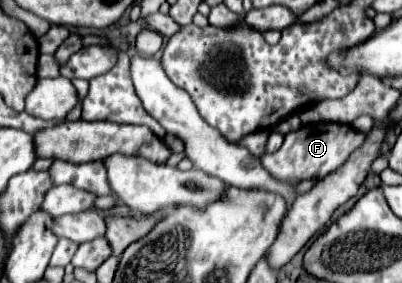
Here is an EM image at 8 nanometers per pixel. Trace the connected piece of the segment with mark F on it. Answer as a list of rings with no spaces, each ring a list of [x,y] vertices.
[[[314,124],[314,126],[302,126],[296,132],[286,134],[284,144],[262,158],[262,166],[276,178],[288,184],[297,185],[302,180],[328,176],[336,168],[340,168],[352,150],[356,150],[364,142],[364,134],[356,132],[348,124]]]

